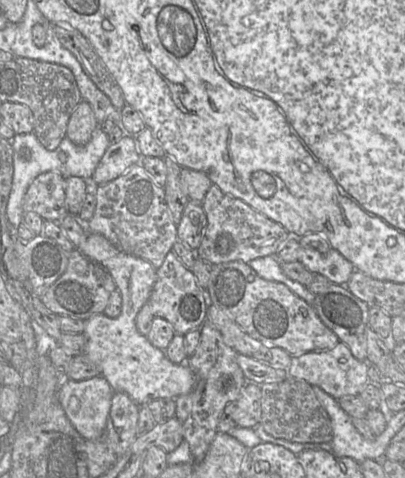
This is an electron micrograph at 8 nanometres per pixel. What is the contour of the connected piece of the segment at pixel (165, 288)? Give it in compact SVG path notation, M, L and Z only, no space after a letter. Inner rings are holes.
M173 251L166 255L162 265L156 271L156 281L148 303L154 315L167 320L180 335L199 330L207 318L210 305L205 290L199 286L191 269L187 268Z

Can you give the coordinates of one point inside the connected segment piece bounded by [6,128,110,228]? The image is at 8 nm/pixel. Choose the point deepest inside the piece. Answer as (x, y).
(69, 160)

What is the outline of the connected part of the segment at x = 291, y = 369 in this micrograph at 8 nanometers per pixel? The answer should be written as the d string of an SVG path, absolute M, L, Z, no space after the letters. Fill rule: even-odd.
M341 341L331 350L322 352L310 352L293 357L291 365L287 368L289 377L309 383L311 386L321 388L327 394L340 399L347 395L358 395L368 383L367 361L356 359L350 349Z

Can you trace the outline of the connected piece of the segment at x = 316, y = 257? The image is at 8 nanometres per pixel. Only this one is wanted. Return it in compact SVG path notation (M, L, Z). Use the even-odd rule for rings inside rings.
M301 247L298 260L312 274L321 274L331 283L339 285L346 285L355 271L354 266L334 248L327 251L318 251Z

